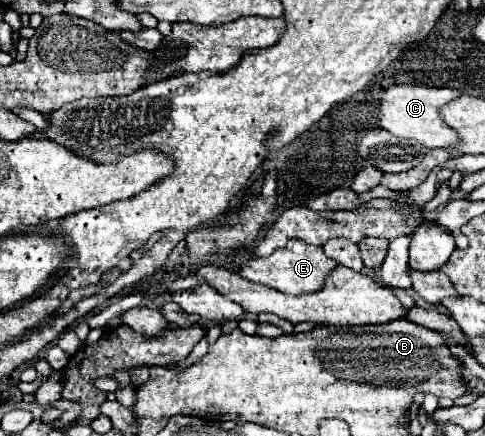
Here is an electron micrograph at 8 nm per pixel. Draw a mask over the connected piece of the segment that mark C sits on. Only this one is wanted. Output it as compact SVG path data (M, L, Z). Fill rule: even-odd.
M408 84L390 86L380 102L380 126L398 138L420 140L420 144L426 148L452 148L458 142L458 134L454 134L454 130L446 126L440 116L440 108L458 96L460 92L452 88L428 88Z

